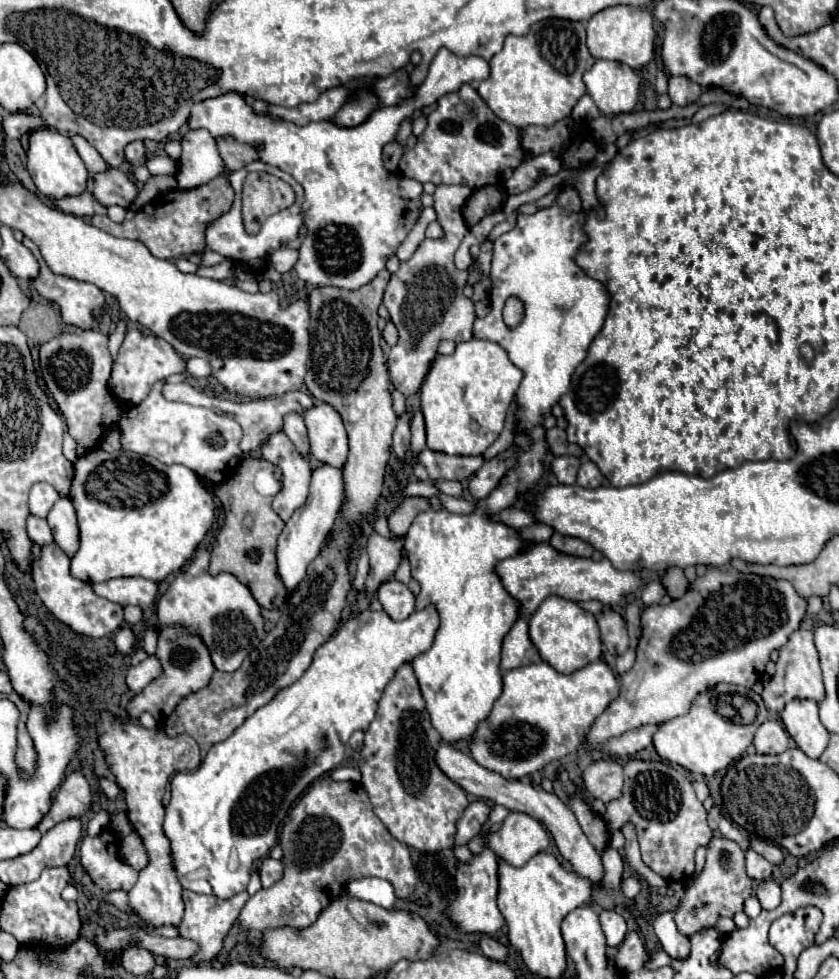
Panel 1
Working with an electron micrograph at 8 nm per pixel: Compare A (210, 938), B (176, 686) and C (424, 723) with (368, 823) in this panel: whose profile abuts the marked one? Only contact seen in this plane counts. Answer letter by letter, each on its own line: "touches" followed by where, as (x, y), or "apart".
A: touches (241, 909)
B: apart
C: touches (380, 818)

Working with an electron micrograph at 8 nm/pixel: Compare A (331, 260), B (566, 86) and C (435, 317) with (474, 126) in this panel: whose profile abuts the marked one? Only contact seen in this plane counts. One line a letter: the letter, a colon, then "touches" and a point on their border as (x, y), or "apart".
A: touches (454, 91)
B: touches (492, 110)
C: touches (456, 184)

